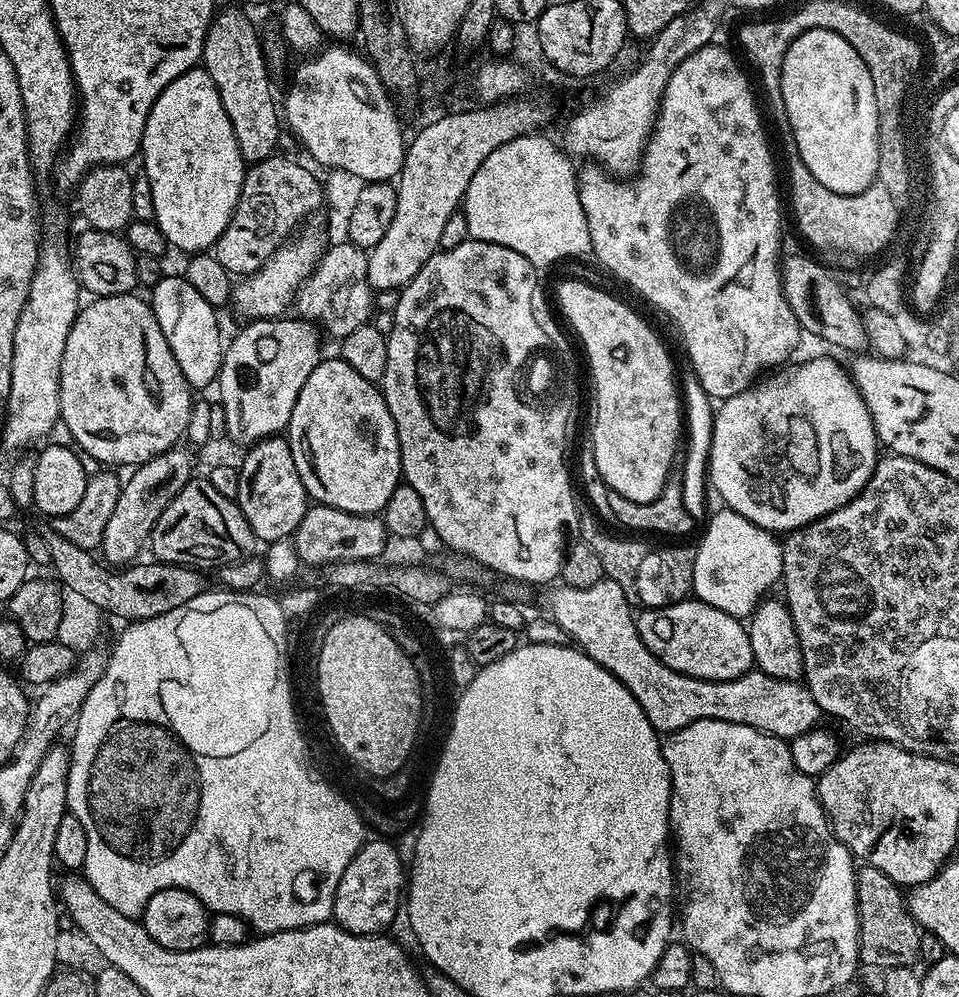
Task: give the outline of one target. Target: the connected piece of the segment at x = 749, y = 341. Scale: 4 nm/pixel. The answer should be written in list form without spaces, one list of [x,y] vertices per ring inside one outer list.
[[[713,42],[700,48],[694,54],[690,54],[690,58],[686,58],[686,62],[682,62],[674,70],[674,74],[670,74],[670,82],[666,82],[666,90],[664,97],[660,103],[660,112],[656,115],[656,128],[652,131],[651,138],[648,139],[648,145],[644,151],[644,160],[640,164],[639,173],[631,178],[613,178],[609,173],[605,172],[599,164],[595,162],[585,163],[579,169],[576,185],[578,186],[578,196],[582,202],[582,208],[586,214],[586,224],[590,230],[590,240],[592,242],[591,255],[600,259],[600,264],[608,272],[613,272],[618,279],[624,284],[629,284],[634,291],[640,296],[645,296],[654,307],[660,312],[665,312],[670,319],[676,323],[676,328],[680,331],[680,336],[684,339],[684,348],[688,351],[688,360],[691,371],[696,373],[698,382],[702,386],[702,390],[709,398],[716,402],[723,402],[731,398],[734,394],[738,394],[742,390],[746,390],[752,384],[755,384],[761,374],[767,373],[769,370],[775,369],[777,366],[783,365],[789,359],[788,355],[796,348],[796,343],[802,337],[802,329],[798,318],[794,318],[794,310],[790,310],[790,302],[786,302],[786,294],[784,287],[780,281],[780,270],[782,267],[782,251],[780,252],[780,235],[784,232],[784,224],[780,221],[780,192],[776,189],[776,164],[772,161],[772,152],[768,149],[768,136],[764,133],[764,124],[760,121],[760,112],[756,109],[756,96],[752,93],[752,84],[748,81],[746,73],[740,69],[740,64],[727,52],[724,48],[719,48],[719,43]]]

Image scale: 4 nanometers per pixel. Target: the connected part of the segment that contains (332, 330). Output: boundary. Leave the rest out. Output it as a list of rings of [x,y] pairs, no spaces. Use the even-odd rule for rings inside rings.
[[[343,242],[325,251],[324,257],[310,274],[308,281],[296,293],[294,308],[303,319],[312,321],[335,338],[354,334],[358,326],[369,323],[372,317],[374,289],[368,281],[368,252],[357,244]]]

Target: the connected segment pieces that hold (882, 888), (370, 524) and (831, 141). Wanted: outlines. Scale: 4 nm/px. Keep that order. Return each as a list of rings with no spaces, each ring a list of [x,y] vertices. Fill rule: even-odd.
[[[861,865],[856,874],[861,963],[877,970],[913,965],[919,959],[920,928],[908,912],[901,887],[876,867]],[[914,961],[914,962],[913,962]]]
[[[313,503],[304,512],[302,522],[298,522],[294,533],[298,558],[301,565],[337,564],[339,560],[371,560],[384,552],[390,537],[383,519],[379,515],[363,516],[338,510],[334,506]]]
[[[806,30],[786,50],[782,74],[778,85],[780,100],[784,103],[784,116],[792,127],[791,143],[798,146],[806,170],[838,194],[858,194],[877,179],[879,170],[878,107],[874,98],[874,78],[866,70],[866,62],[834,30]]]

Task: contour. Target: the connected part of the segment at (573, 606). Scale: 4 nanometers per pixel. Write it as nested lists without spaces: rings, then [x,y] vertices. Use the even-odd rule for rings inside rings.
[[[605,578],[585,588],[556,587],[551,589],[552,597],[548,600],[547,611],[551,619],[566,630],[575,647],[614,674],[614,678],[634,694],[657,733],[671,734],[699,720],[721,720],[754,726],[771,736],[791,738],[806,734],[821,723],[818,702],[814,702],[803,683],[795,680],[770,678],[770,674],[759,670],[733,680],[699,680],[670,670],[670,666],[662,663],[642,642],[636,629],[633,605],[629,604],[618,582]]]

